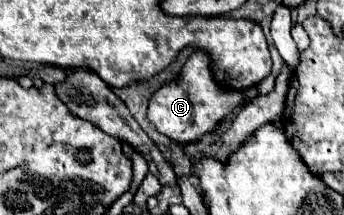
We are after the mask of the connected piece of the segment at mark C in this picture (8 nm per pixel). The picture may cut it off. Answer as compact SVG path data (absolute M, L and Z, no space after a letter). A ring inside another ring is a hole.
M194 49L182 71L174 81L164 83L148 99L148 119L150 123L172 141L194 141L204 133L210 133L222 117L226 117L240 101L242 93L230 93L216 85L212 77L211 61L204 49Z

